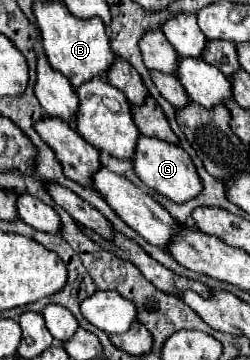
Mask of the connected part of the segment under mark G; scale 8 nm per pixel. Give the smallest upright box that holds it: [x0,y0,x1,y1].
[134,137,202,203]

